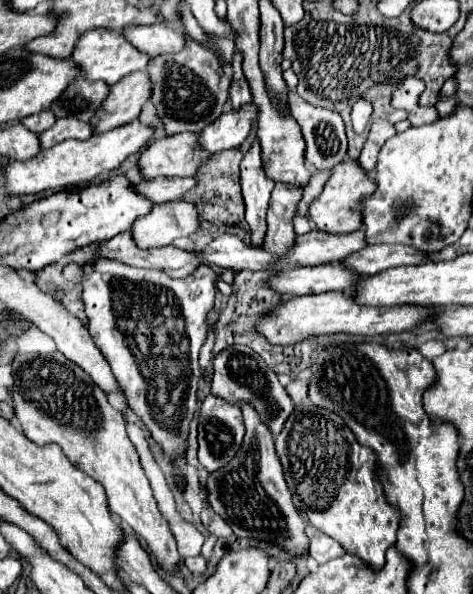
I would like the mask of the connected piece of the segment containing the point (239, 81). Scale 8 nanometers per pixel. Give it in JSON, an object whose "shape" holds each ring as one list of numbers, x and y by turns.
{"shape":[[235,53,231,59,231,67,233,67,233,79,231,79,231,89,229,89,229,101,233,109,241,109,243,105,251,103,251,91,249,91,249,83,243,75,241,69,241,53]]}

